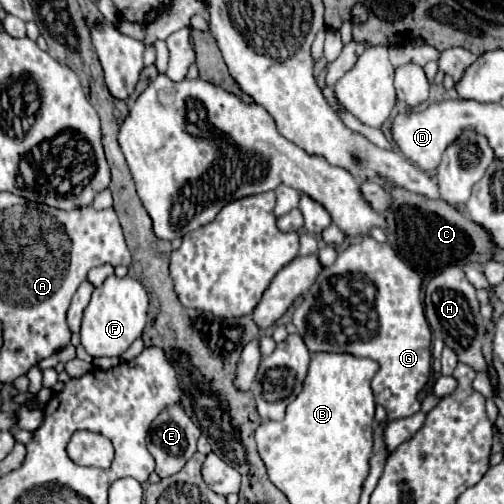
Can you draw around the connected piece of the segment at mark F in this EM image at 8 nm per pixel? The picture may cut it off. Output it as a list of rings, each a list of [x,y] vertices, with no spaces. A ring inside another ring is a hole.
[[[110,275],[100,287],[94,289],[90,305],[82,319],[82,345],[92,357],[120,357],[144,331],[148,315],[148,295],[140,281],[132,277]]]

